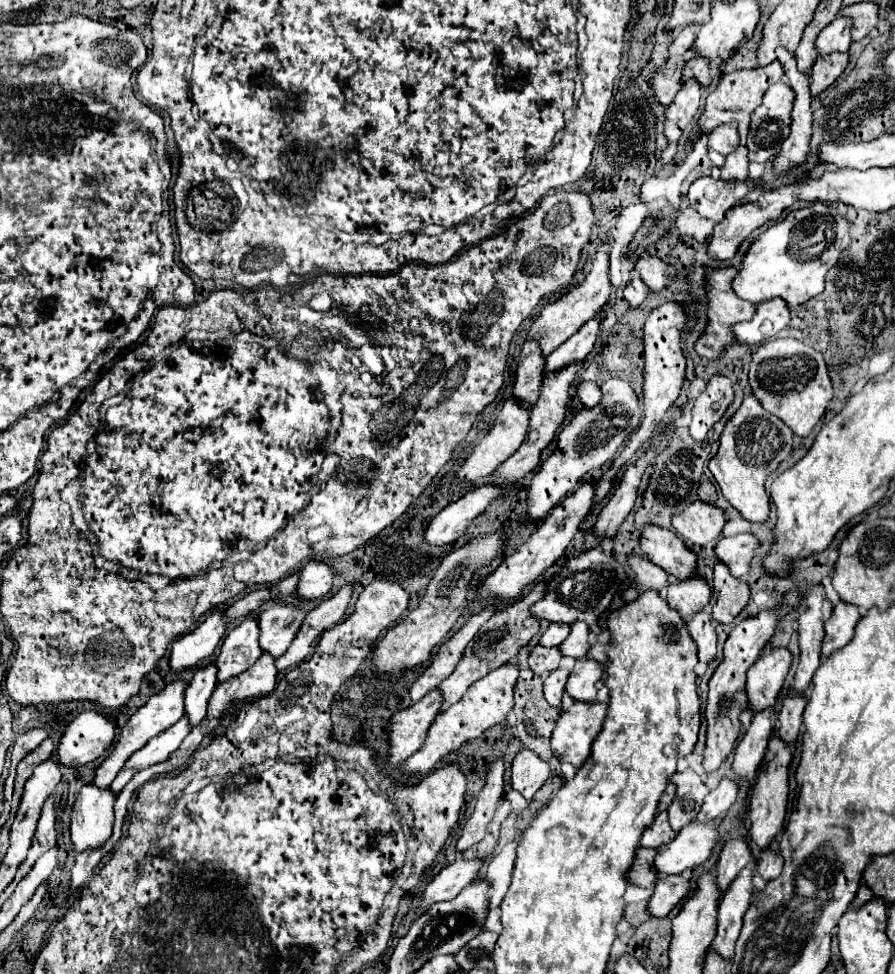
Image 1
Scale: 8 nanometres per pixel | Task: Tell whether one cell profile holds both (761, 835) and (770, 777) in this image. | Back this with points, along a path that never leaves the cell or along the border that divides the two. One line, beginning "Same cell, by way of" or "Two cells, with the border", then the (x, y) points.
Same cell, by way of (771, 818)

